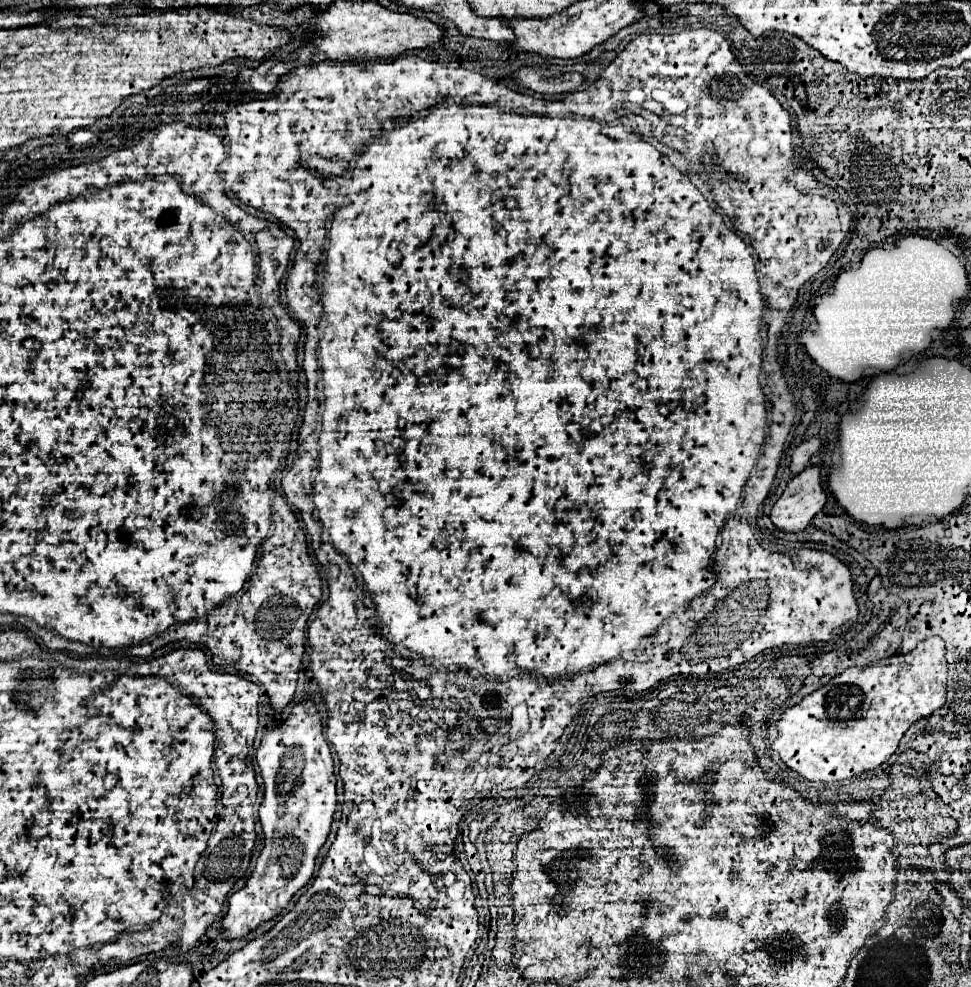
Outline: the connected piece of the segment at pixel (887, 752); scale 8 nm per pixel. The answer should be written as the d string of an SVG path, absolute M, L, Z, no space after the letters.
M940 637L920 641L912 653L892 655L868 667L850 667L782 713L778 721L778 739L772 743L772 749L778 751L780 759L790 769L800 773L800 777L818 783L844 781L856 777L858 773L876 769L896 753L902 735L912 723L930 717L946 703L946 671L948 665L944 657L944 641Z

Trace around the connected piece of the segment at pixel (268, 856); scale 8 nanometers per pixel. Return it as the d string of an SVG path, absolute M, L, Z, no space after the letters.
M312 701L298 703L292 709L290 717L280 727L268 731L262 737L260 749L256 753L256 761L260 765L260 773L264 779L264 799L262 799L260 811L258 811L262 831L264 831L264 849L258 855L256 867L254 867L252 875L246 879L244 887L240 891L232 893L232 897L228 899L230 907L222 921L224 937L228 937L228 939L246 937L260 923L280 915L286 909L288 901L294 897L294 893L310 881L314 867L316 867L316 857L318 857L322 845L326 843L326 837L328 837L330 825L332 825L332 817L336 811L337 778L334 773L334 761L332 761L330 747L322 733L322 717L316 711Z

